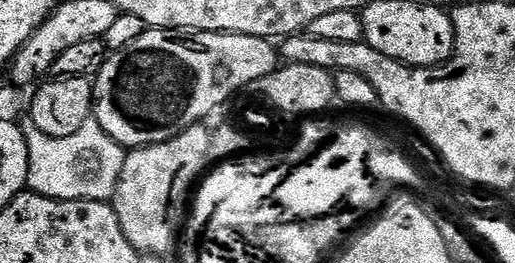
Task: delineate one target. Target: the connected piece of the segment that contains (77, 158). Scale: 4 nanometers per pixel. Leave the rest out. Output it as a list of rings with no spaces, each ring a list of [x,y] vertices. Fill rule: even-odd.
[[[29,121],[23,122],[21,129],[28,145],[29,190],[53,199],[113,200],[127,152],[97,121],[85,123],[72,137],[48,137]]]

